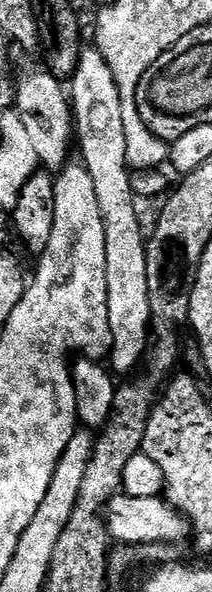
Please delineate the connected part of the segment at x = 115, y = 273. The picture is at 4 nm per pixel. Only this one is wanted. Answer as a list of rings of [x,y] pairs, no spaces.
[[[95,46],[85,47],[80,54],[78,62],[78,70],[72,76],[70,81],[70,103],[72,105],[72,114],[74,117],[74,136],[78,141],[78,148],[84,151],[82,163],[88,169],[90,178],[94,182],[94,194],[98,194],[98,210],[102,210],[102,222],[106,230],[106,298],[110,302],[110,368],[113,373],[119,372],[131,373],[132,367],[139,365],[144,358],[144,349],[148,346],[148,334],[152,326],[152,311],[150,310],[150,286],[146,278],[146,232],[140,229],[140,216],[136,213],[136,204],[138,205],[138,197],[132,193],[132,177],[128,167],[128,159],[126,158],[126,125],[122,123],[122,98],[118,94],[118,82],[114,80],[114,74],[110,70],[110,66],[106,62],[104,55],[100,53],[100,49]]]

